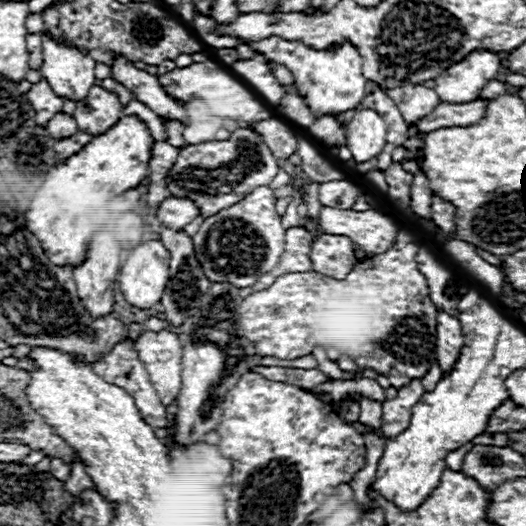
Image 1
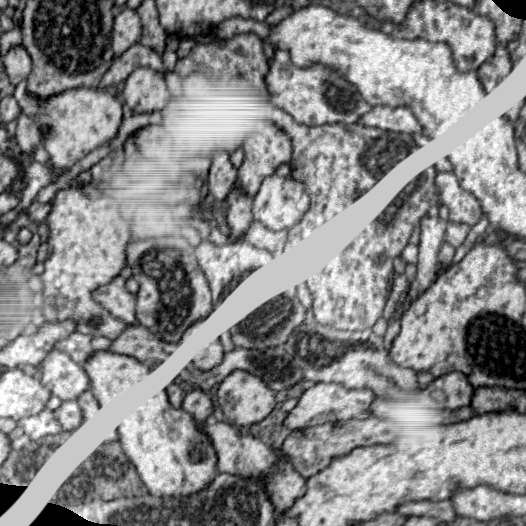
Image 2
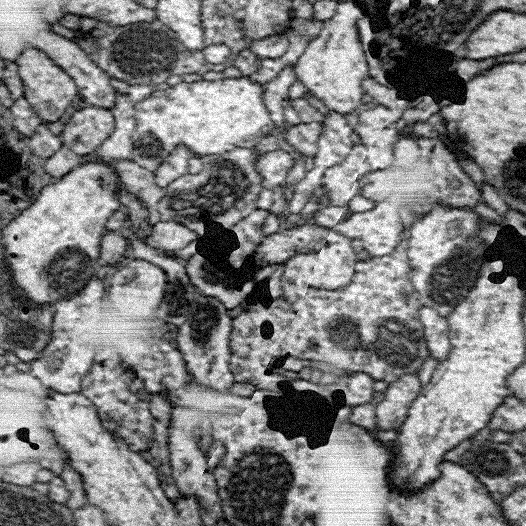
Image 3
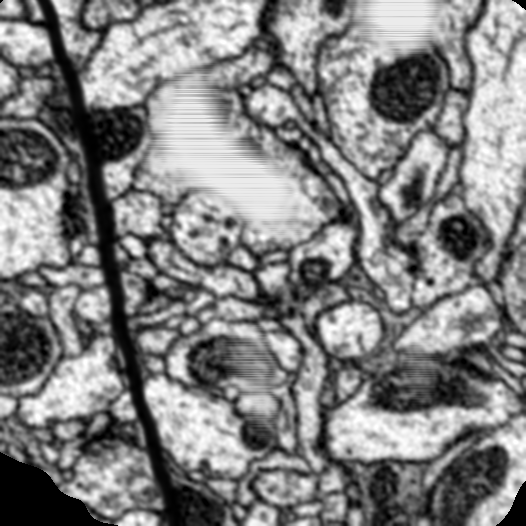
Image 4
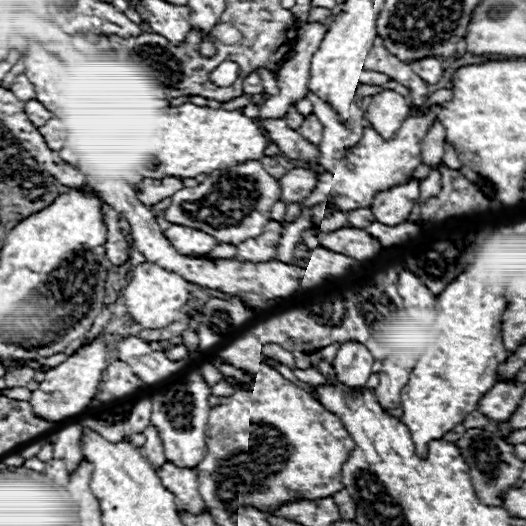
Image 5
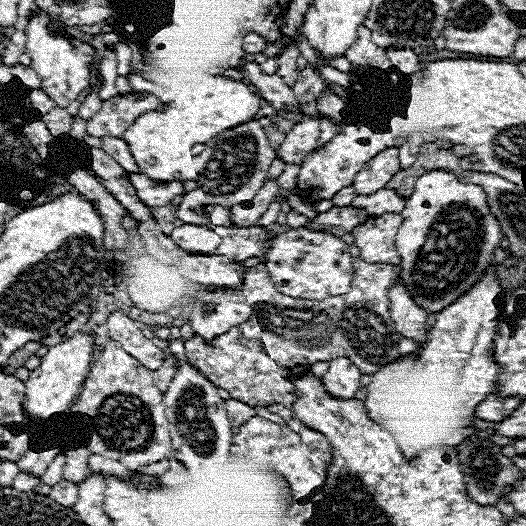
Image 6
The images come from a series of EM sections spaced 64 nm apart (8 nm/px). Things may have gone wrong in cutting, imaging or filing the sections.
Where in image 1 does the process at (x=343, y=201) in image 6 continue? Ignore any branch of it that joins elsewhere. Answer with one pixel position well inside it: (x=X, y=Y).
(x=334, y=194)

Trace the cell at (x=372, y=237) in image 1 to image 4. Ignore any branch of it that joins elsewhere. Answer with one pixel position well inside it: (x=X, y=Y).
(x=137, y=213)

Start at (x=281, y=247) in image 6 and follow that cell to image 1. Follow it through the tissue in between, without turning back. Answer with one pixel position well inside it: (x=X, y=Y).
(x=332, y=253)

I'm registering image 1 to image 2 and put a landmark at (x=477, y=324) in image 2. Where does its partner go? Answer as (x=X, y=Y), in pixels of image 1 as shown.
(x=283, y=465)

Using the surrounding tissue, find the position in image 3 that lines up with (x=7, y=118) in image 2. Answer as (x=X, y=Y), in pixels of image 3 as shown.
(x=319, y=5)

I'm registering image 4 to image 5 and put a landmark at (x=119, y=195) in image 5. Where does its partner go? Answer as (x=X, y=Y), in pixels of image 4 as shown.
(x=311, y=422)

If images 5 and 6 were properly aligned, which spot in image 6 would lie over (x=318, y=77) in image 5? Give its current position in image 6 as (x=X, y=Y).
(x=313, y=34)

